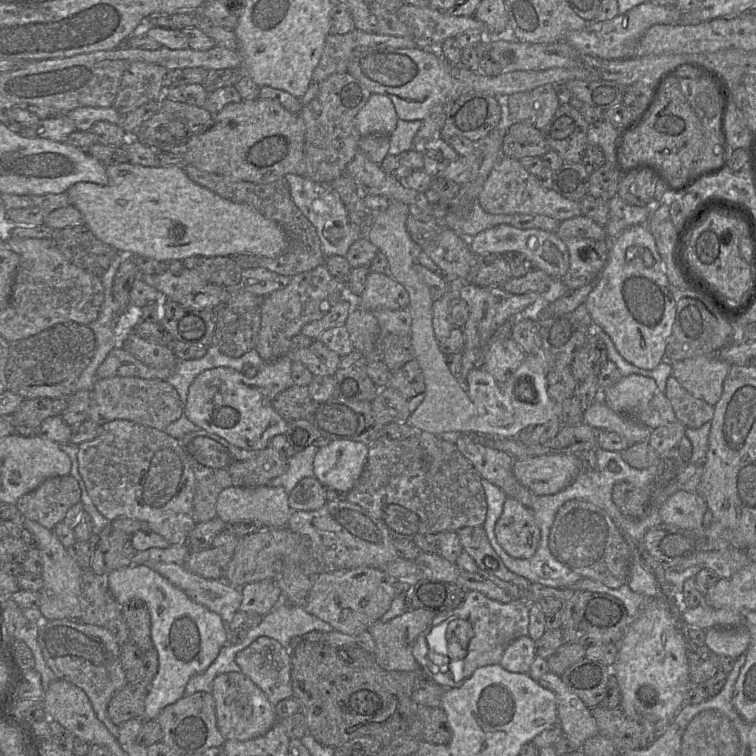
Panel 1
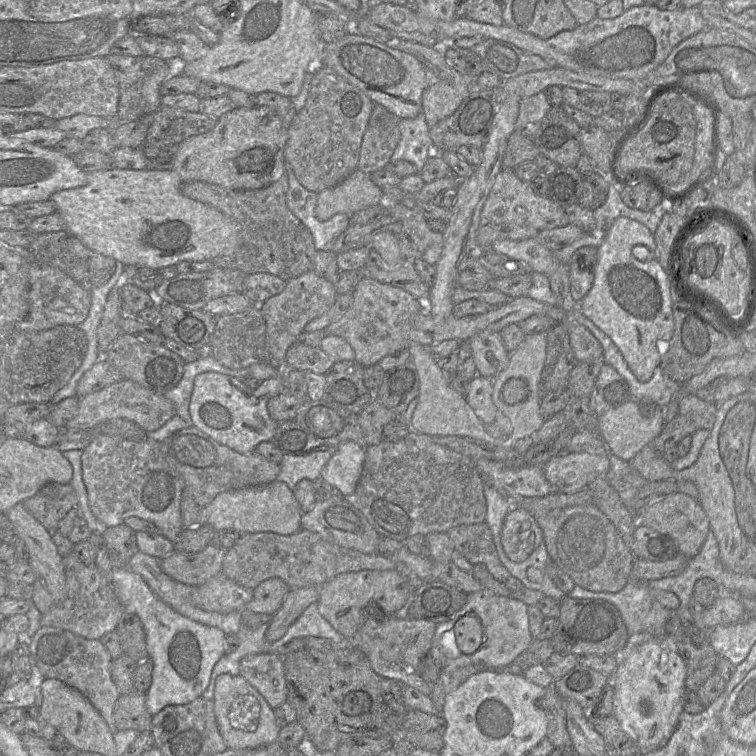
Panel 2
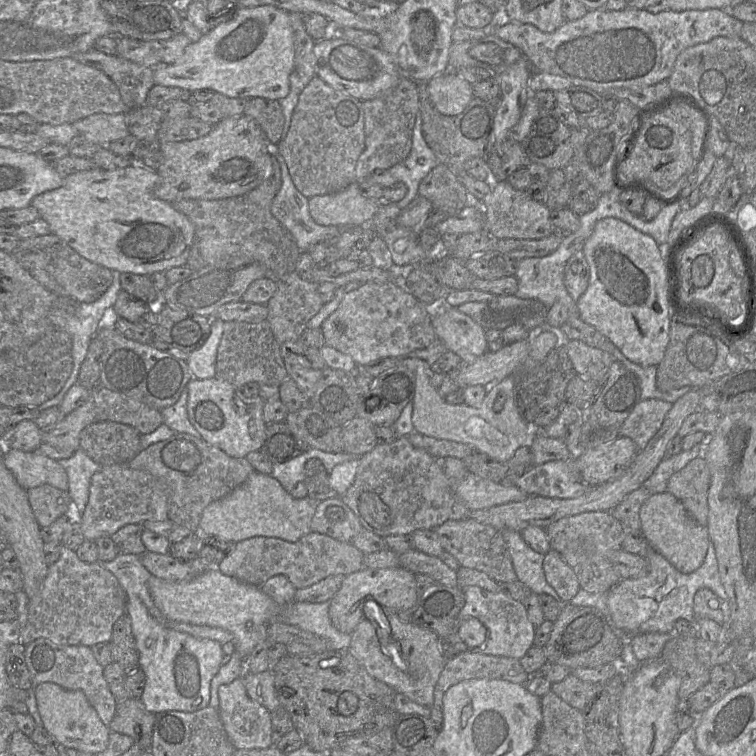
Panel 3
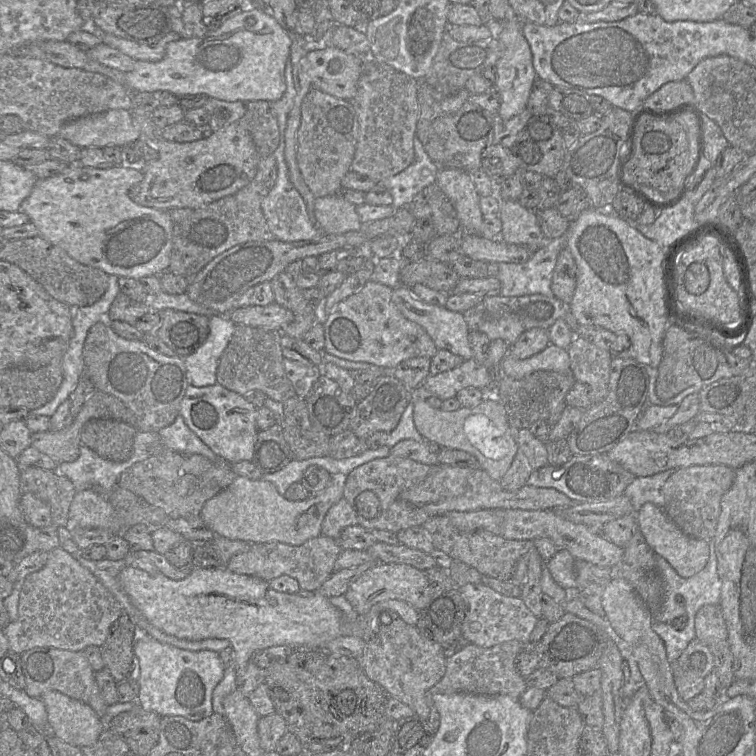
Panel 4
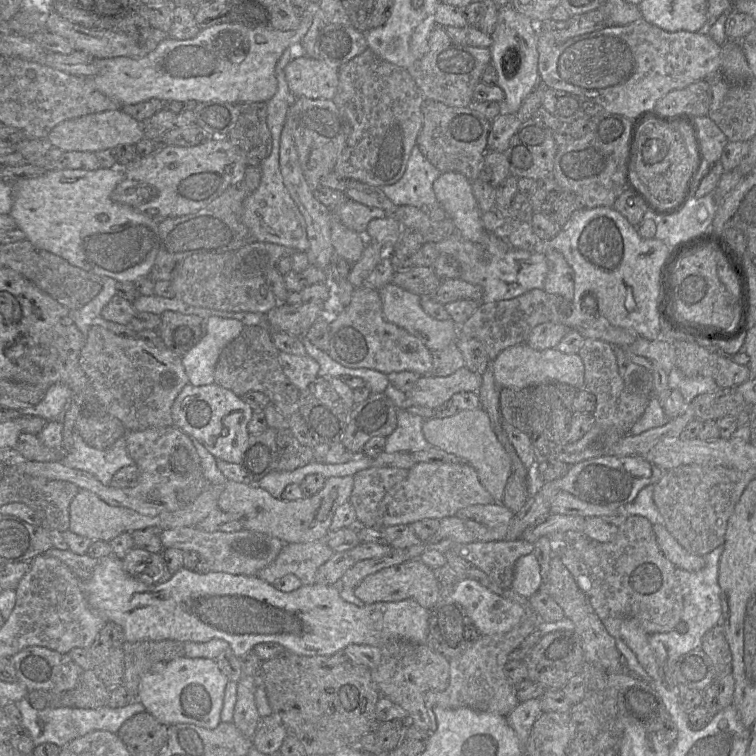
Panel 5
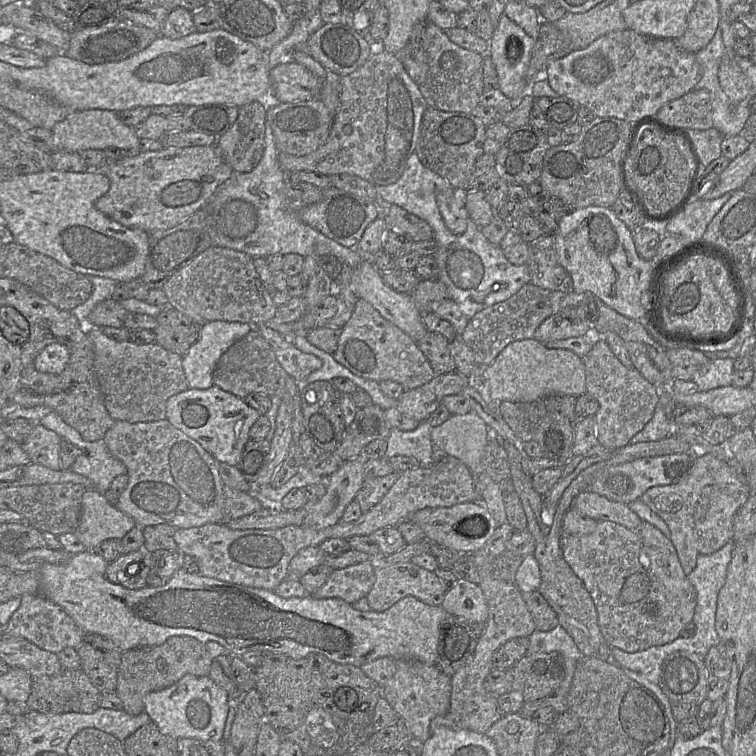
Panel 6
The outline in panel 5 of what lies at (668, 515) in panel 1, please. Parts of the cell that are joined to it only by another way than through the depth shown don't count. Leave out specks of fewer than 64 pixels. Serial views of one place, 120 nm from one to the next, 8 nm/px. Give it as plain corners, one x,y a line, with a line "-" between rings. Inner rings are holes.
653,525
657,544
665,557
676,567
689,572
696,572
703,569
706,561
703,556
689,553
670,534
665,525

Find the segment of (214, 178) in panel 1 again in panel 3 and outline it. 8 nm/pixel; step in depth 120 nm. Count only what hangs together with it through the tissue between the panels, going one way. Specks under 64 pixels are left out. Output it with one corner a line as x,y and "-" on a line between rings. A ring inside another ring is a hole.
272,154
270,171
252,190
221,199
181,199
171,203
194,225
195,235
186,266
197,271
230,255
246,255
267,269
266,277
278,280
295,270
301,254
293,236
271,213
271,203
281,187
280,163

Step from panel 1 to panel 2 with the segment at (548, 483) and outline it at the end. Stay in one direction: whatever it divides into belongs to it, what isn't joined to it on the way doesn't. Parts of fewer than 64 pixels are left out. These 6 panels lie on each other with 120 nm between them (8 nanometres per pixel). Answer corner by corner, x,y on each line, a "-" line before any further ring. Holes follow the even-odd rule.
560,453
542,467
554,493
571,494
587,488
596,478
605,477
610,467
609,454

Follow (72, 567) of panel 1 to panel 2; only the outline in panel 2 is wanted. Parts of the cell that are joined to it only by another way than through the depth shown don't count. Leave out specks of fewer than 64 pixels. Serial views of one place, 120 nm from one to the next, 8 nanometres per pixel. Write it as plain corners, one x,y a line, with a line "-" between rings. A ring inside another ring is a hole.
18,503
5,512
10,522
13,524
18,538
21,538
28,549
28,562
35,574
33,585
32,601
41,614
48,612
64,599
66,584
65,572
62,563
63,557
57,551
52,540
52,532
48,531
39,521
37,521
23,506

